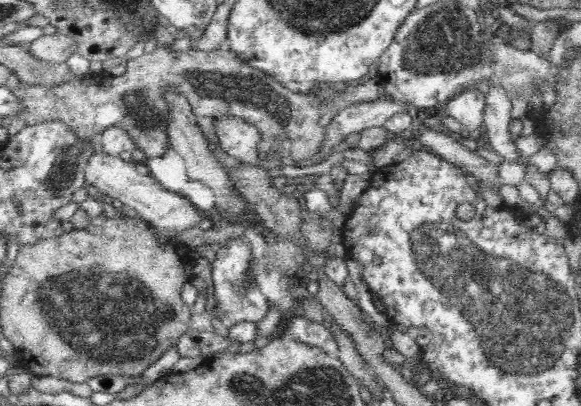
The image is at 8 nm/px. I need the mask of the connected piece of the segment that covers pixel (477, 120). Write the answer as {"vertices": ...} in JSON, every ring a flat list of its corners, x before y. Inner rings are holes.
{"vertices":[[471,87,449,99,444,113,459,122,463,130,476,137,480,134,484,121,485,106,486,98,483,93,477,87]]}

